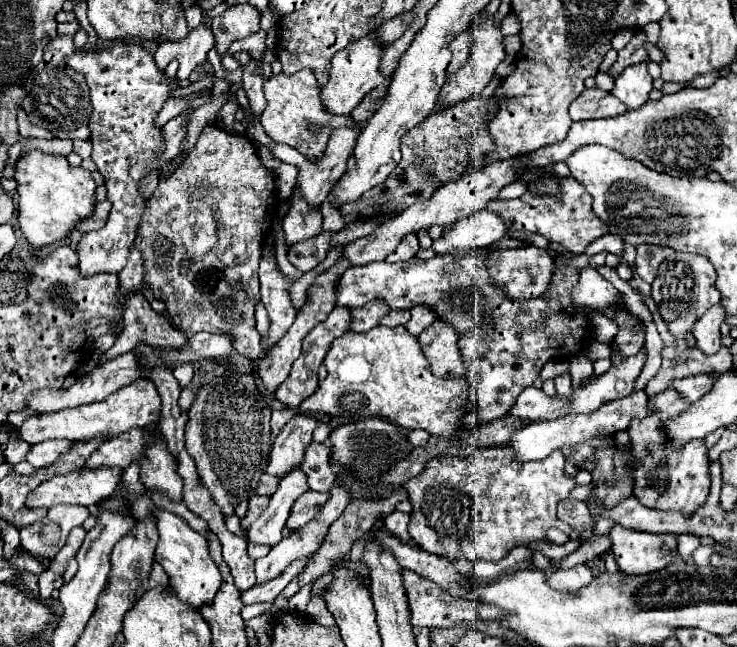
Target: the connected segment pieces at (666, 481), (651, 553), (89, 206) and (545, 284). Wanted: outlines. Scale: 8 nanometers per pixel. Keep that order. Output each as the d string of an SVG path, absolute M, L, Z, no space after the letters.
M665 390L657 394L649 404L653 404L651 416L645 420L633 420L629 426L629 436L633 450L641 456L641 464L635 472L635 490L633 496L647 508L663 512L681 512L683 516L693 516L699 506L705 504L709 494L709 460L707 446L703 440L691 440L681 450L675 450L667 444L667 436L661 432L661 422L681 414L689 404L677 396L675 390Z
M617 524L609 536L619 570L631 576L659 572L669 566L671 556L661 554L663 546L677 552L677 534L647 534Z
M31 150L17 160L17 172L13 176L19 182L17 194L17 222L19 230L33 248L51 246L67 238L81 220L89 218L95 210L95 182L91 172L81 166L71 166L65 156L43 154Z
M525 246L525 248L517 248L517 250L495 250L487 258L487 268L489 268L493 280L497 282L497 286L505 294L513 296L513 300L531 300L531 298L541 296L545 292L545 288L549 288L555 260L537 246Z

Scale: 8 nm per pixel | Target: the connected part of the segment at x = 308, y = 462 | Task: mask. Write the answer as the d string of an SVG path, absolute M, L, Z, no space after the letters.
M311 442L311 446L305 452L305 464L301 470L307 474L309 490L315 492L329 492L329 488L335 482L335 472L331 468L331 450L325 444Z

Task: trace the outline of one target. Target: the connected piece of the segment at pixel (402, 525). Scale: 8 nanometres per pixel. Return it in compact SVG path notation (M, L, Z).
M391 512L385 518L385 528L405 544L411 542L411 536L407 532L407 524L409 524L409 514L403 514L403 512Z

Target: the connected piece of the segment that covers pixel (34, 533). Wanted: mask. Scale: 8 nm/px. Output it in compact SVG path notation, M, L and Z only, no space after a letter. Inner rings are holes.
M69 504L53 506L49 508L43 522L19 528L21 548L31 556L53 562L59 548L65 546L71 528L81 526L87 518L89 510L85 506L69 506Z

